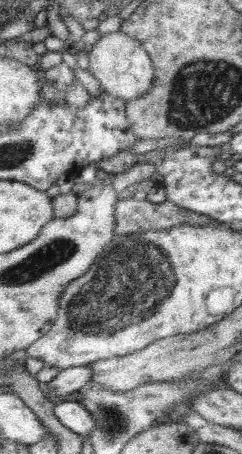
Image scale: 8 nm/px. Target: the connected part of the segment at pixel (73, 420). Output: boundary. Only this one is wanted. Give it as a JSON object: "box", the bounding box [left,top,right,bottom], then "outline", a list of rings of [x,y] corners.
{"box":[55,401,97,438],"outline":[[[64,401],[56,405],[55,409],[64,426],[68,426],[83,438],[90,437],[90,433],[96,428],[97,420],[94,414],[82,401]]]}

